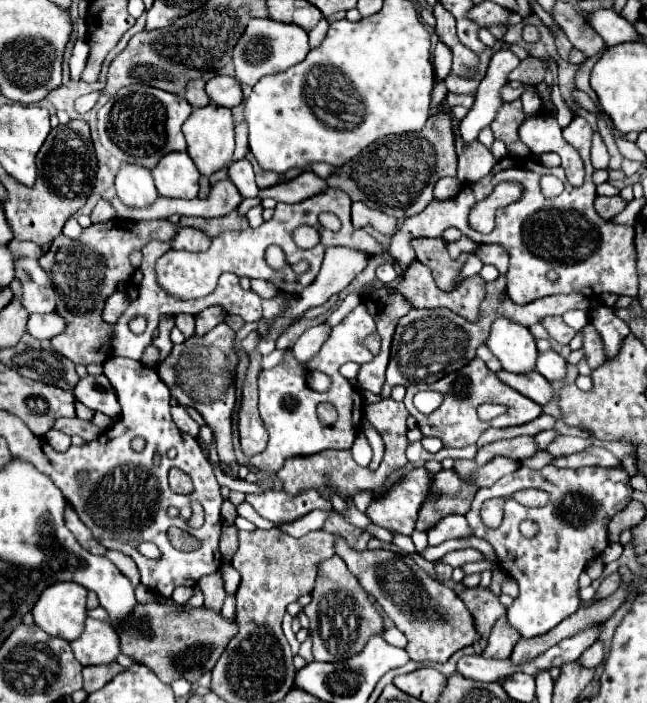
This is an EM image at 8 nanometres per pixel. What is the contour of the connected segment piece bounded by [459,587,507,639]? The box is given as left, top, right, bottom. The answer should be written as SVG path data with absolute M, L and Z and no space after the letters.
M485 587L465 589L463 593L459 593L459 597L467 605L467 609L471 611L475 629L483 639L487 639L487 635L491 633L491 627L495 625L495 621L507 613L507 609L501 605L499 597L493 595Z

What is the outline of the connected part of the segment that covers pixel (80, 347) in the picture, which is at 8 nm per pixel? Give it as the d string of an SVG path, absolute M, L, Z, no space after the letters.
M109 221L83 229L77 241L59 235L39 265L57 289L57 313L67 321L67 329L51 339L55 351L71 359L75 365L103 365L113 357L111 335L113 325L101 319L109 295L121 279L133 275L129 253L141 251L151 239L171 239L175 227L167 221Z

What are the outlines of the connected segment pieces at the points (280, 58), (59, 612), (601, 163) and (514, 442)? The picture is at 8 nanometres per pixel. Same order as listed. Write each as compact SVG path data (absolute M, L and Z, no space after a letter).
M251 19L247 31L233 49L233 65L239 83L255 85L263 75L287 71L291 65L301 63L309 53L307 33L299 25L279 23L273 19Z
M55 583L47 587L33 607L35 623L49 635L67 641L83 633L87 619L87 589L77 583Z
M599 133L593 135L593 147L591 147L591 161L595 169L607 169L607 147L601 141Z
M519 435L515 439L503 439L503 441L489 443L487 447L481 447L475 461L481 465L481 463L487 463L489 459L493 459L495 455L505 455L505 457L521 461L521 459L533 457L537 451L539 449L535 447L533 435Z

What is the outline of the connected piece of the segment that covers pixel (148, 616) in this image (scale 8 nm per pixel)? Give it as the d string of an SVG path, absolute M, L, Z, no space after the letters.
M139 603L133 615L121 623L117 633L121 639L121 651L125 655L147 665L163 683L171 685L179 677L193 683L205 671L211 671L231 637L237 633L237 625L235 621L227 621L219 613L205 607L171 609L161 603Z

